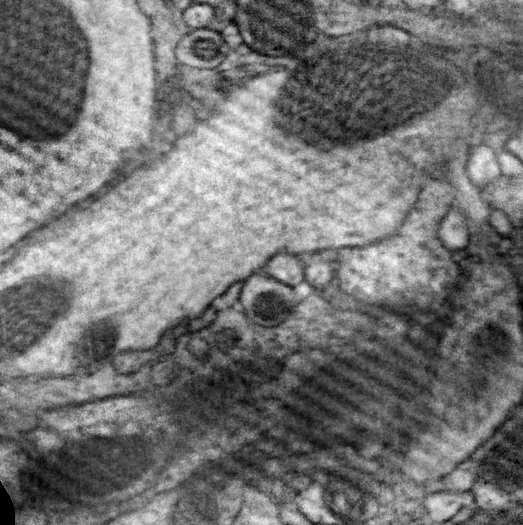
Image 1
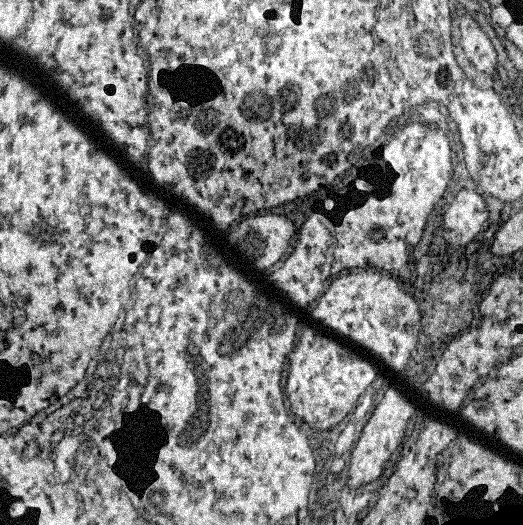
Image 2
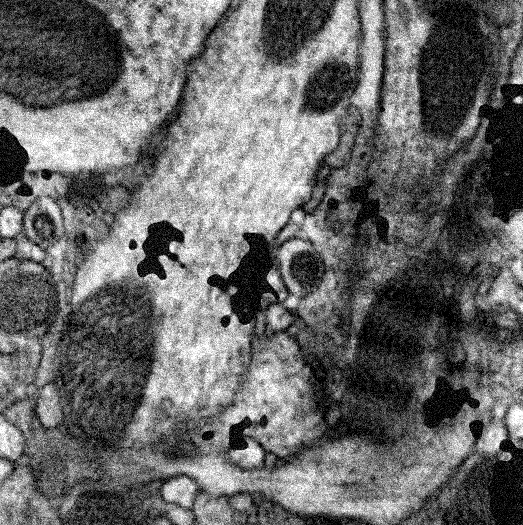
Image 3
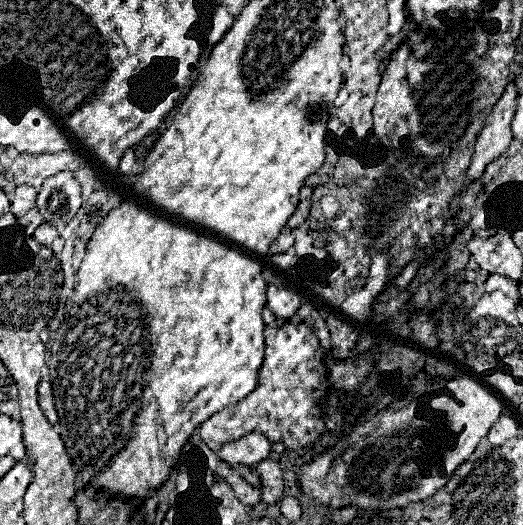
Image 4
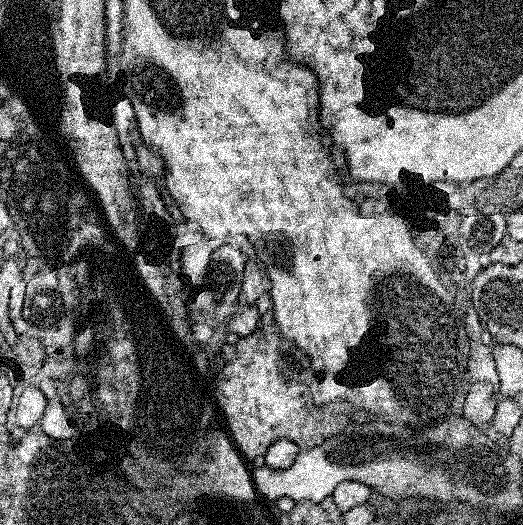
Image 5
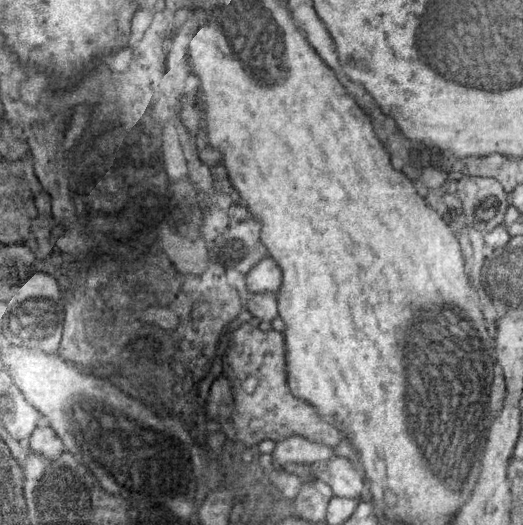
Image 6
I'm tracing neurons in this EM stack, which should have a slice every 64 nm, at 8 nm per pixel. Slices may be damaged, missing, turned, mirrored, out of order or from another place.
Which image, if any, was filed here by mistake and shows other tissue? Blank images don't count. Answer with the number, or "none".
2

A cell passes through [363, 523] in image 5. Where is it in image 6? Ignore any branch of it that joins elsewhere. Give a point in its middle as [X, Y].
[340, 510]

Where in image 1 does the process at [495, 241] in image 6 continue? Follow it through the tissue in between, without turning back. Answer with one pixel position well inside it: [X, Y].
[231, 35]

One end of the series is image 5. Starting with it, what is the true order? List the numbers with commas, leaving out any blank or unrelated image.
5, 3, 1, 4, 6

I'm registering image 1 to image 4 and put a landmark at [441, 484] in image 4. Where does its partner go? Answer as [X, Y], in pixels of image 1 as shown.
[511, 412]

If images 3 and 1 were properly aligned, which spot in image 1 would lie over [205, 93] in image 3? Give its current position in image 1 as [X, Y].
[88, 222]

